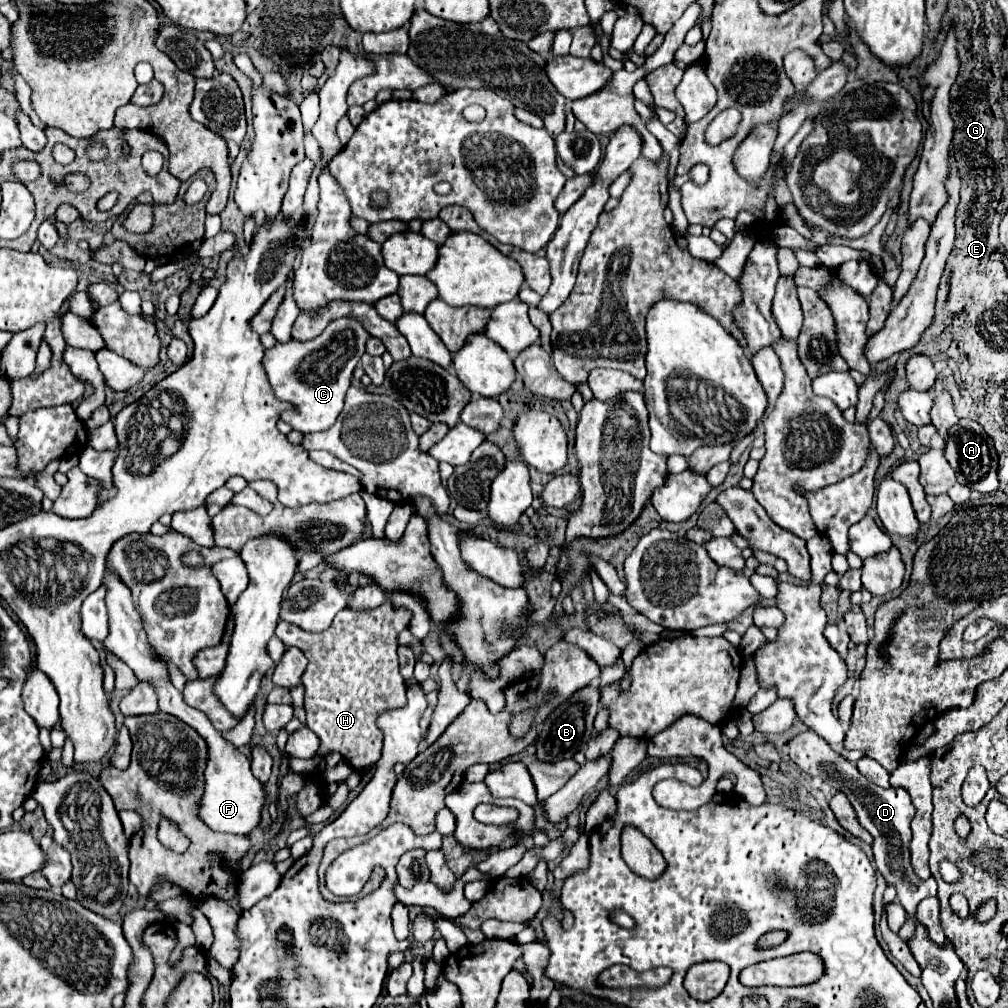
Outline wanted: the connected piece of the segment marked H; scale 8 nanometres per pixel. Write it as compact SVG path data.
M384 603L382 607L372 609L368 613L352 613L350 609L344 609L334 617L332 625L324 633L302 631L298 625L286 621L278 623L276 637L282 639L284 645L294 645L302 649L308 659L308 667L302 675L302 685L306 689L304 693L306 725L320 737L320 747L316 751L316 757L326 757L328 753L340 753L354 767L354 771L370 769L380 759L384 735L376 725L376 719L384 711L400 709L406 705L406 685L398 671L396 637L404 627L408 627L408 621L410 621L408 611L392 609L392 605Z

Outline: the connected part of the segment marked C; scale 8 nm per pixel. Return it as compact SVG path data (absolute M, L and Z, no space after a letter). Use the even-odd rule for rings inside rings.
M342 317L342 319L332 321L324 329L324 333L318 335L316 339L310 339L310 341L290 339L286 343L276 343L274 347L264 351L262 367L264 367L266 375L268 375L268 381L270 381L272 389L274 389L276 399L294 401L294 405L298 407L296 413L286 415L286 421L288 421L288 425L292 429L296 429L300 433L314 433L314 431L328 429L336 421L336 417L340 415L340 409L344 407L344 395L346 395L346 391L350 387L352 373L354 373L360 357L364 355L364 345L366 345L368 337L370 335L364 331L360 321L356 321L352 317Z

